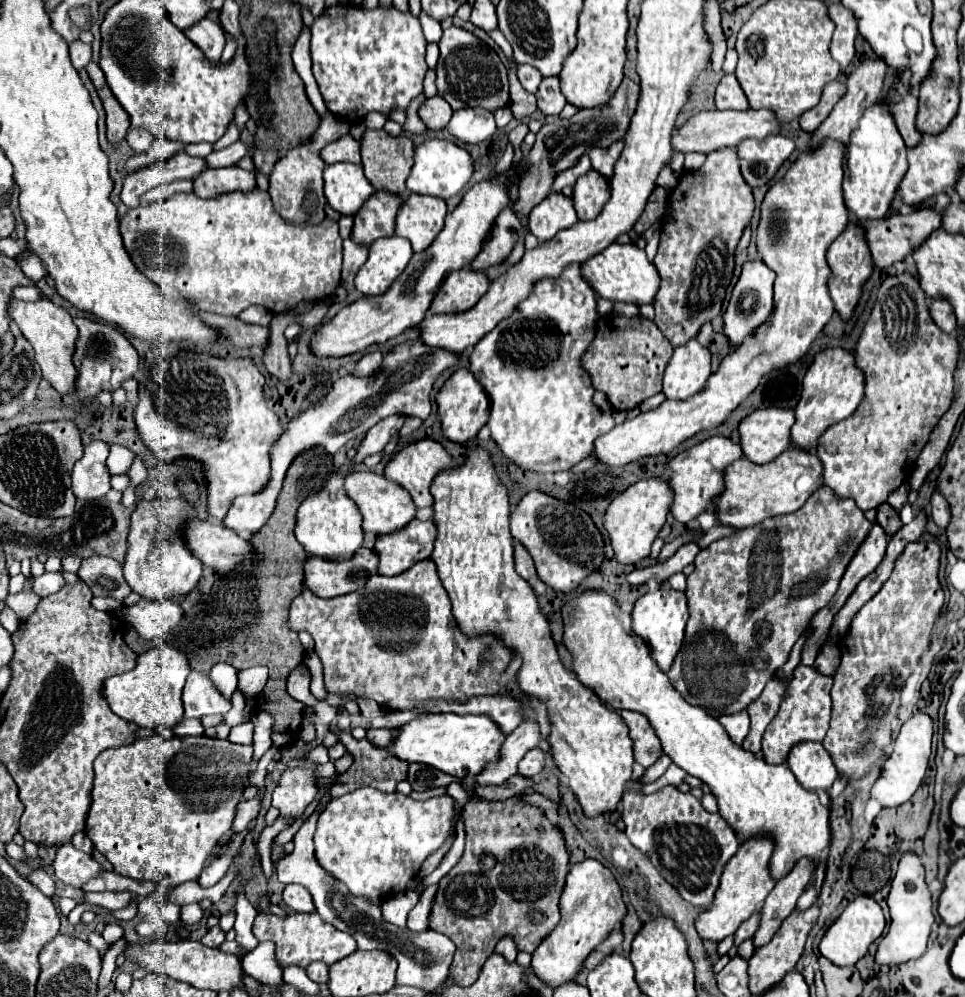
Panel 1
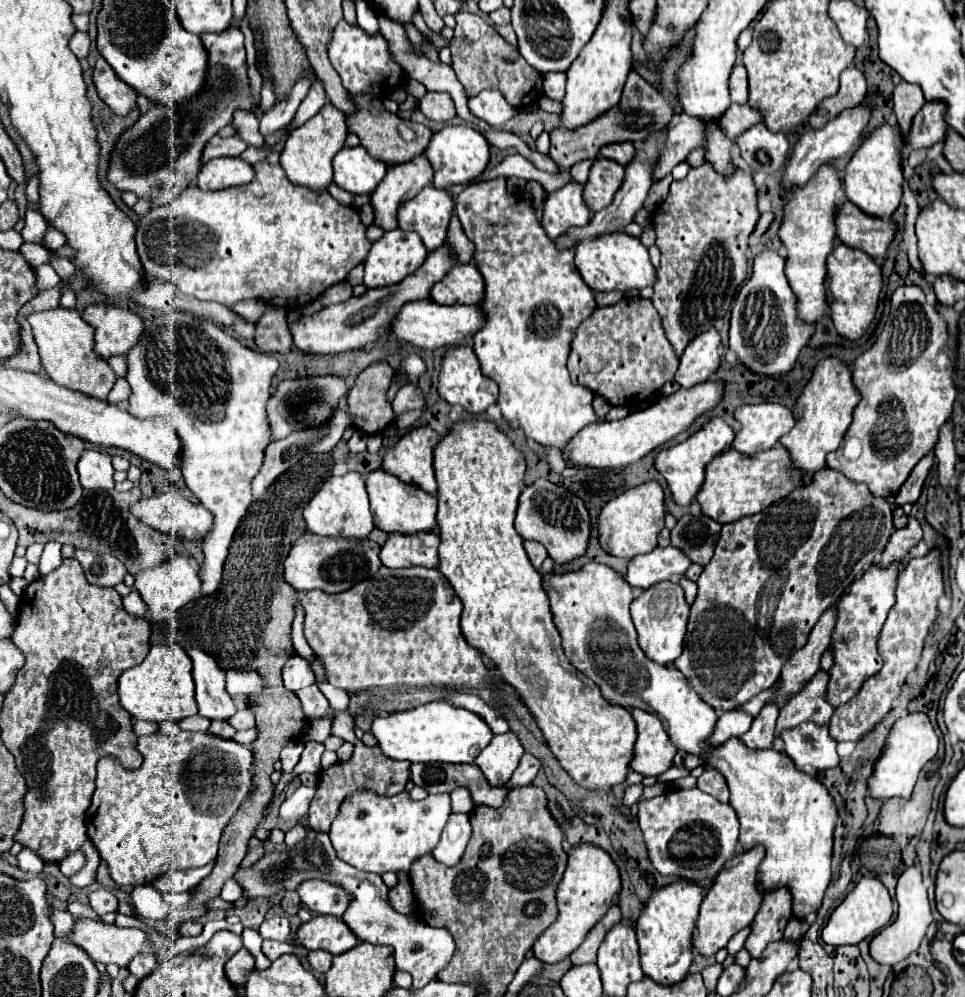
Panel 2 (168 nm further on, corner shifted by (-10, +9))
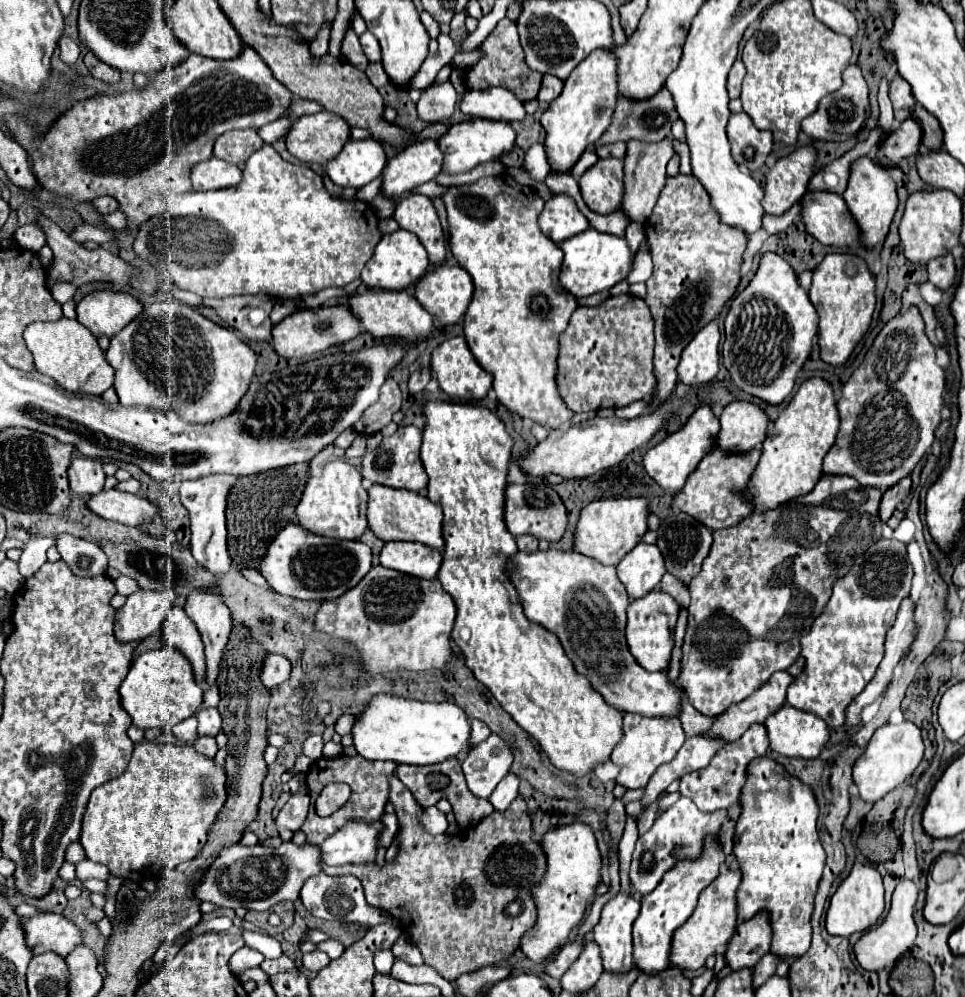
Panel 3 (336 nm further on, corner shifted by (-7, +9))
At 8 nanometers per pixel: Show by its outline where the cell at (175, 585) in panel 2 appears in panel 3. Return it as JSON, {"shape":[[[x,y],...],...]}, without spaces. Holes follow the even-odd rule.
{"shape":[[[143,591],[127,597],[127,603],[117,609],[115,621],[119,629],[115,629],[115,637],[119,643],[143,641],[155,631],[161,629],[165,615],[175,605],[175,595],[171,591]]]}

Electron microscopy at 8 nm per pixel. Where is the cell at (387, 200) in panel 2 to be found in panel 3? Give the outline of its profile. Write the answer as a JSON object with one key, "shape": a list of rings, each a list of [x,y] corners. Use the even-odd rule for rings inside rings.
{"shape":[[[421,139],[409,143],[399,155],[395,155],[383,171],[383,193],[393,199],[395,195],[413,191],[415,187],[431,181],[443,165],[443,153],[433,139]]]}

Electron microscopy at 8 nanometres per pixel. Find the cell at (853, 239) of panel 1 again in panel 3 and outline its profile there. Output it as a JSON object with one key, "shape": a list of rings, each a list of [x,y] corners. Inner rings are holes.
{"shape":[[[829,253],[813,271],[809,299],[819,315],[817,339],[821,359],[829,365],[847,363],[855,345],[871,325],[875,309],[875,277],[869,273],[861,257]]]}

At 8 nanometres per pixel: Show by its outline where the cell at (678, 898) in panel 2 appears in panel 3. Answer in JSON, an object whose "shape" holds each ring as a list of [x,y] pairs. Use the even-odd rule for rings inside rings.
{"shape":[[[709,837],[705,843],[705,853],[697,857],[697,861],[679,861],[669,873],[663,875],[661,883],[645,897],[641,897],[641,913],[633,923],[633,963],[643,973],[659,973],[667,969],[669,963],[669,949],[671,937],[677,927],[681,927],[693,913],[697,905],[699,893],[711,885],[717,875],[719,867],[725,863],[725,853],[721,849],[719,837]]]}

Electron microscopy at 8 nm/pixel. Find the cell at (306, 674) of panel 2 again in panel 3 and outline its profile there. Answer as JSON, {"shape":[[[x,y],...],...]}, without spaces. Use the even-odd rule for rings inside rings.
{"shape":[[[277,653],[265,655],[263,669],[261,669],[261,683],[267,689],[285,683],[289,679],[289,675],[291,675],[291,663],[287,657],[277,655]]]}

